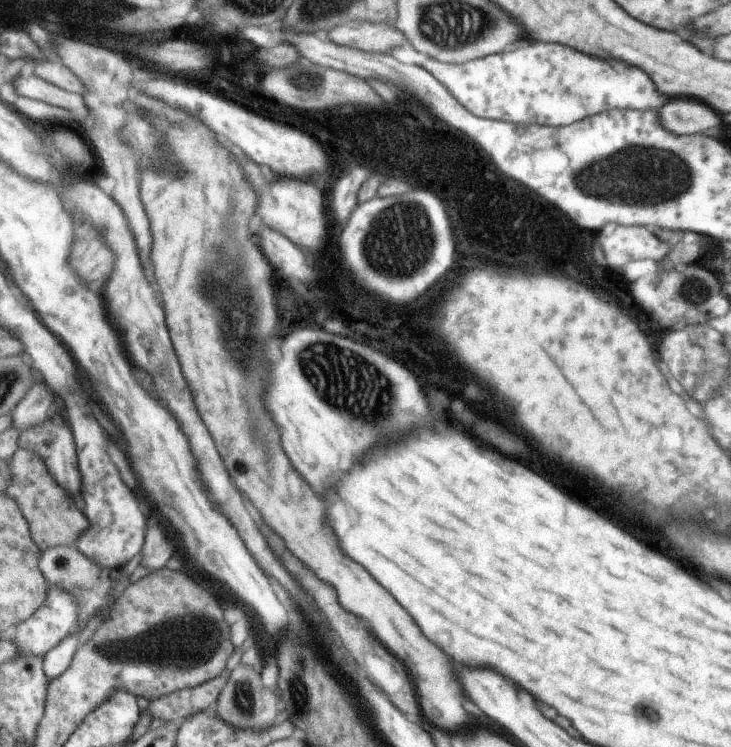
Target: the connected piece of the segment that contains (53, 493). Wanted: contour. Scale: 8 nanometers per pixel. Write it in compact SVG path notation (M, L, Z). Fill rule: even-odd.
M19 449L12 458L14 479L7 491L21 507L30 522L34 538L43 551L55 546L70 546L90 527L90 520L67 498L59 484L49 476L43 459L33 451ZM73 504L73 506L71 506ZM73 540L73 544L71 544Z

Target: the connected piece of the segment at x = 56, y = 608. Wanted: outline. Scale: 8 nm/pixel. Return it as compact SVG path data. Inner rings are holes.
M49 584L49 596L47 602L28 621L22 622L13 636L20 646L19 657L45 656L51 649L55 649L74 630L79 618L78 602L72 595L62 591L59 587Z

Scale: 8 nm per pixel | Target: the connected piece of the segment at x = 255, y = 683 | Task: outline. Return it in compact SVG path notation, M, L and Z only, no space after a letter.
M237 663L217 697L214 710L227 724L239 728L264 729L274 724L281 709L280 704L279 694L275 694L261 683L256 666Z

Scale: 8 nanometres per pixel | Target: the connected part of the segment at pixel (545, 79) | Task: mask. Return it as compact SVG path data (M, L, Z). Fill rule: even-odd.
M531 44L519 50L493 54L459 66L427 60L423 68L441 82L465 110L481 118L507 120L515 124L547 124L553 128L567 126L585 117L613 109L658 110L667 97L636 66L617 59L600 59L570 46Z

